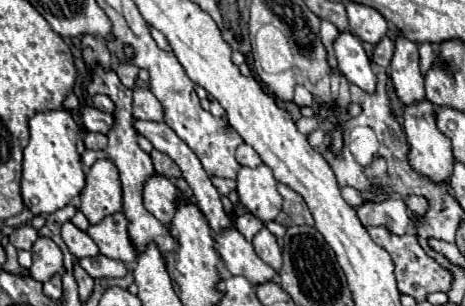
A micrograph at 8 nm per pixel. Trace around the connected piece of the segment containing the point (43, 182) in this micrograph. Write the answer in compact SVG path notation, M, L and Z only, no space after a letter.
M45 111L29 119L31 139L23 149L23 179L21 195L25 207L35 215L49 215L63 209L71 197L79 195L85 187L83 163L77 153L77 133L79 127L69 111Z

